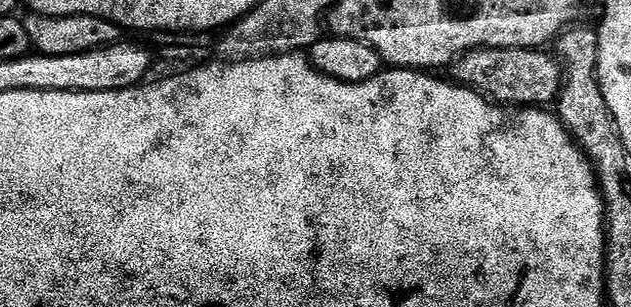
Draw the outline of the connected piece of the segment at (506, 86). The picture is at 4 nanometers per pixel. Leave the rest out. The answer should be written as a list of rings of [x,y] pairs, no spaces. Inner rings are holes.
[[[473,49],[470,53],[463,53],[454,60],[451,66],[452,80],[458,85],[466,85],[481,93],[499,105],[510,107],[549,107],[561,96],[563,84],[563,66],[556,56],[548,57],[541,49]]]

